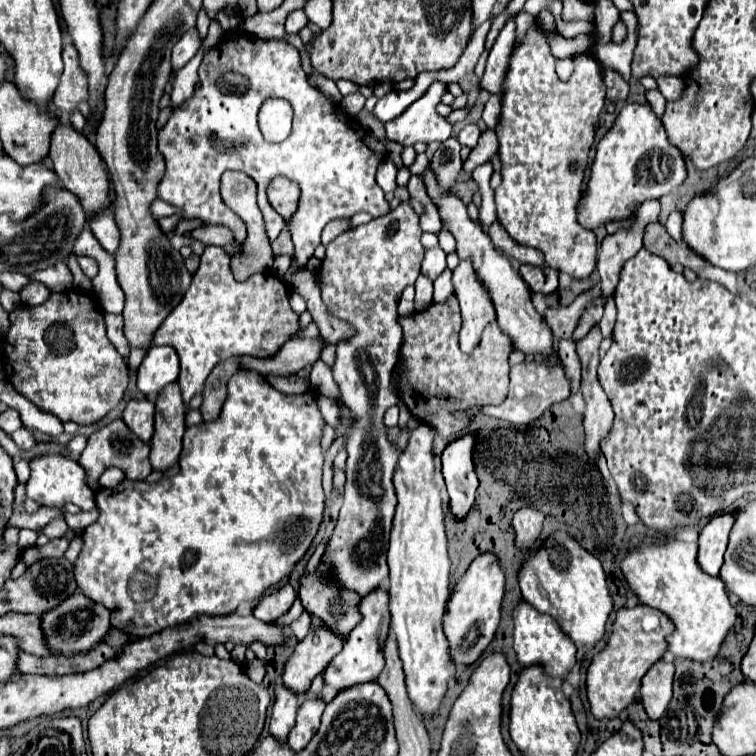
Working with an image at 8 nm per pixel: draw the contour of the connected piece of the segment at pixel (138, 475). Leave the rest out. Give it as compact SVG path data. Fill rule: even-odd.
M115 419L111 423L107 423L105 427L101 427L99 431L95 431L89 441L85 451L79 457L79 463L83 465L83 469L87 471L87 483L91 489L99 489L99 477L107 467L119 467L125 471L127 479L145 479L151 473L151 465L149 465L149 445L139 441L137 437L131 435L131 431L125 427L125 423L121 419Z

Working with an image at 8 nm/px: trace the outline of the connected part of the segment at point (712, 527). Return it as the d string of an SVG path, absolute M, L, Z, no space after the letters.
M723 513L713 517L699 533L699 565L705 573L713 577L719 575L723 553L727 549L733 525L735 525L735 513Z

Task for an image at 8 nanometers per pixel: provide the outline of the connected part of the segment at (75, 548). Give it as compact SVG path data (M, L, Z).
M77 535L77 537L69 543L69 549L67 549L65 557L67 557L71 563L75 563L77 557L79 557L79 553L81 553L81 547L83 547L83 539L81 539L81 535Z

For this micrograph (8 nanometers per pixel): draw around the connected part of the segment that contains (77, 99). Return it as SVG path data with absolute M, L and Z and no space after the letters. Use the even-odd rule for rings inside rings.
M73 45L63 47L63 63L65 63L65 71L53 95L53 103L57 105L57 109L71 113L77 109L81 101L89 99L89 79L79 65L79 53Z

